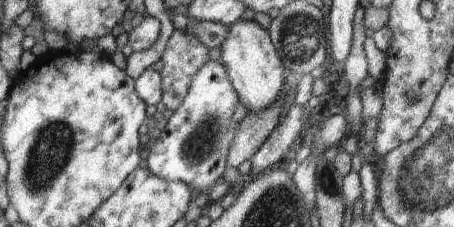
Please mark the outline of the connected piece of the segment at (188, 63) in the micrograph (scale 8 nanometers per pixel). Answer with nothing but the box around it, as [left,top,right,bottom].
[159,30,210,112]

